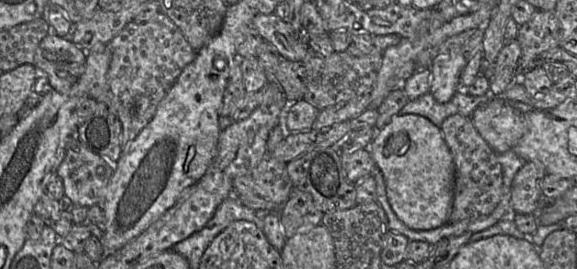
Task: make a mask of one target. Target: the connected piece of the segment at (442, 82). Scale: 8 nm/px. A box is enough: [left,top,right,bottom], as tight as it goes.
[430,47,467,103]

